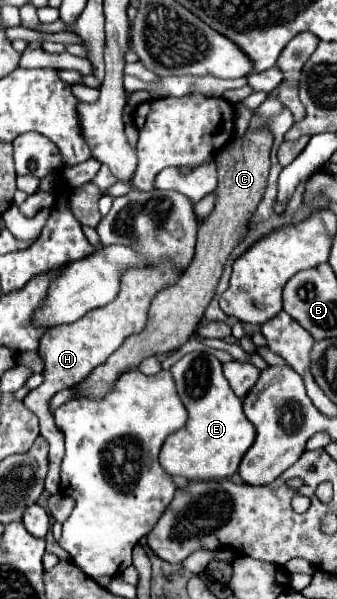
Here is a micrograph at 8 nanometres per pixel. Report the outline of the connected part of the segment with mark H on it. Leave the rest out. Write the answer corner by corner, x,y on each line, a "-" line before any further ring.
168,257
160,259
160,263
156,267
146,267
146,269
130,269
122,275
122,285
120,285
120,293
118,297
100,307
100,309
92,309
88,311
88,315
80,317
76,323
68,323
68,325
60,325
54,329
48,329
40,341
40,357
44,361
44,371
42,371
42,385
32,389
22,403
38,415
40,419
40,427
42,427
42,437
48,441
50,445
50,453
48,453
48,475
46,475
46,489
50,495
58,493
58,483
60,483
60,463
65,454
64,434
58,431
58,427
54,425
52,415
48,413
48,401
56,391
68,389
76,383
80,383
94,367
98,367
100,363
104,363
122,343
128,335
140,333
146,325
146,315
148,315
148,307
150,301
154,299
154,295
158,291
162,291
164,287
174,285
180,279
182,271
176,267
176,263

